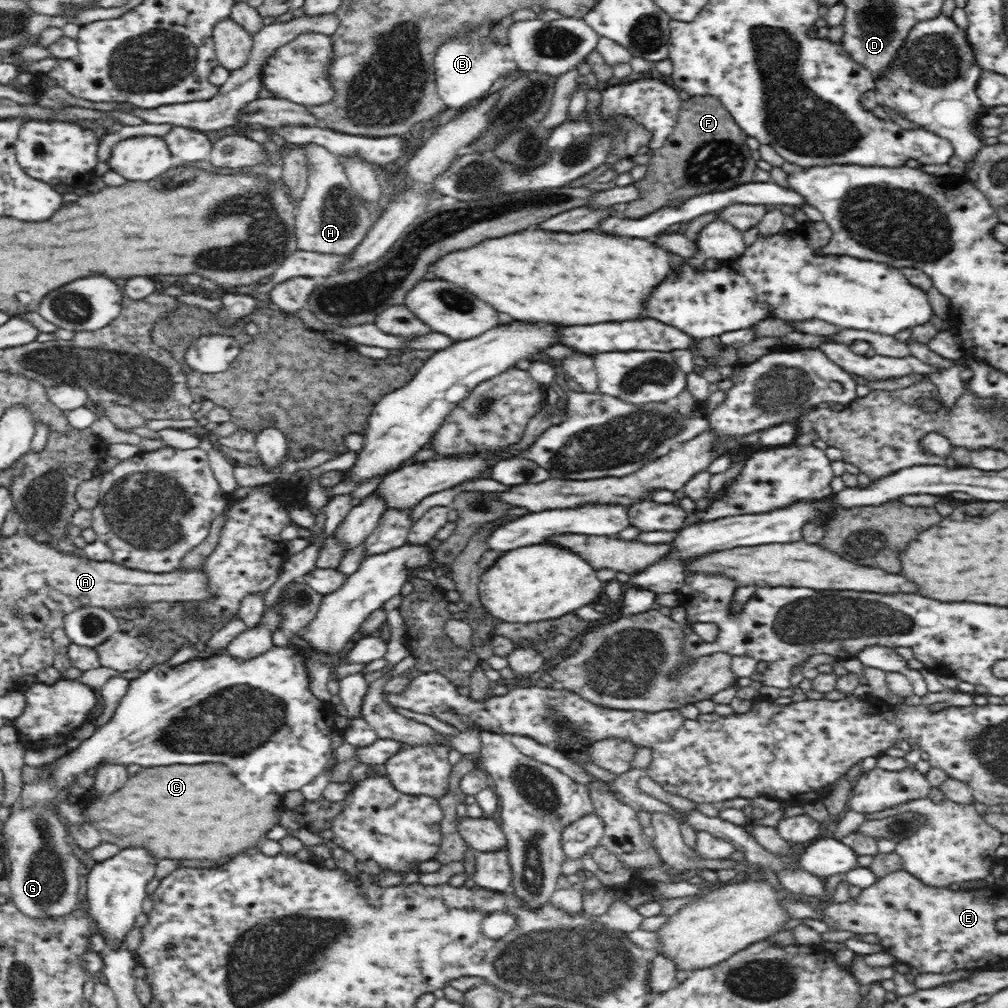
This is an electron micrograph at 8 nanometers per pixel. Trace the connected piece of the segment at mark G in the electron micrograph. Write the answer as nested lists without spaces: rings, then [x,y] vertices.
[[[46,804],[35,806],[18,813],[12,813],[4,822],[2,832],[6,846],[8,846],[8,859],[12,865],[9,880],[9,900],[12,900],[16,908],[33,919],[45,919],[50,917],[67,917],[72,910],[78,907],[78,878],[80,878],[80,860],[74,856],[72,846],[66,844],[66,828],[58,820],[58,816],[46,808]]]

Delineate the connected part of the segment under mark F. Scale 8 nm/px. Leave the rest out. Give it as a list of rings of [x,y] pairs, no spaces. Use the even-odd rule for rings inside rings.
[[[700,96],[698,102],[685,102],[678,110],[676,124],[666,142],[660,148],[652,149],[645,176],[631,183],[640,194],[638,200],[626,202],[620,216],[642,218],[669,206],[672,199],[688,200],[752,182],[757,160],[752,158],[746,138],[746,133],[716,97]]]

